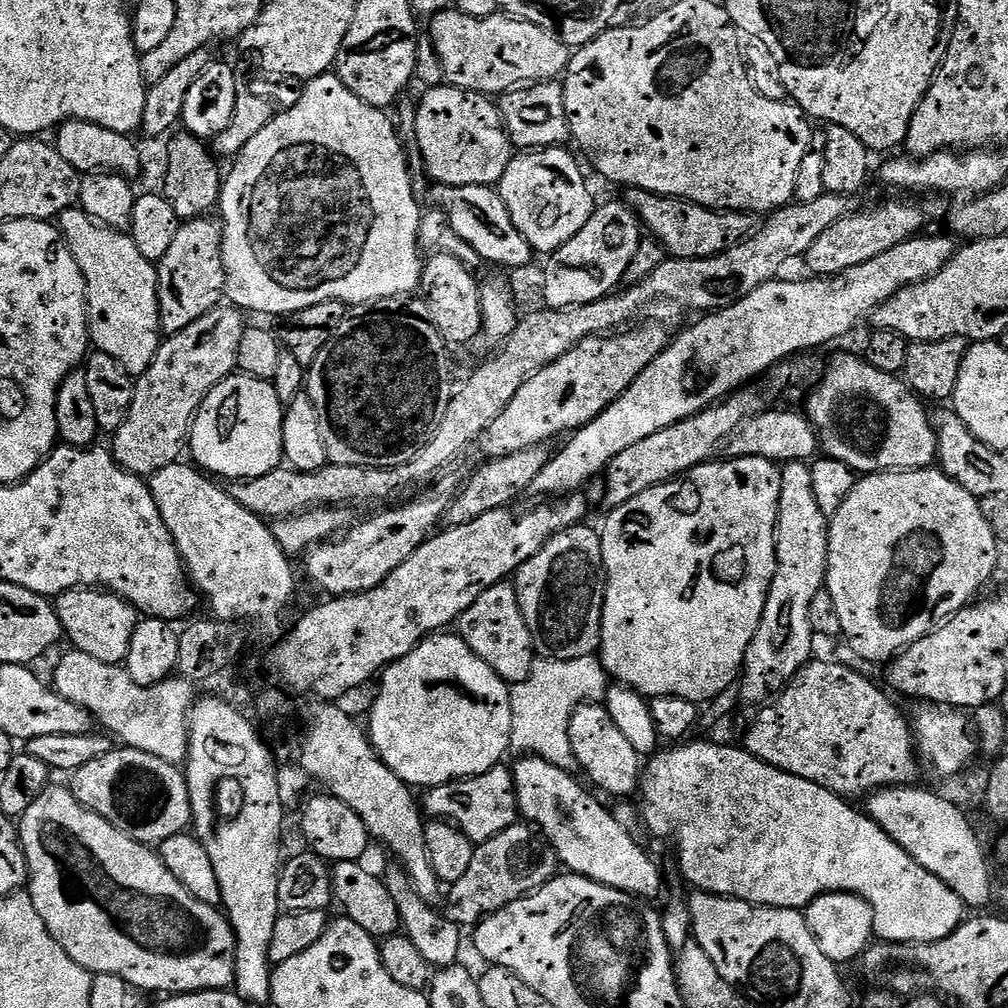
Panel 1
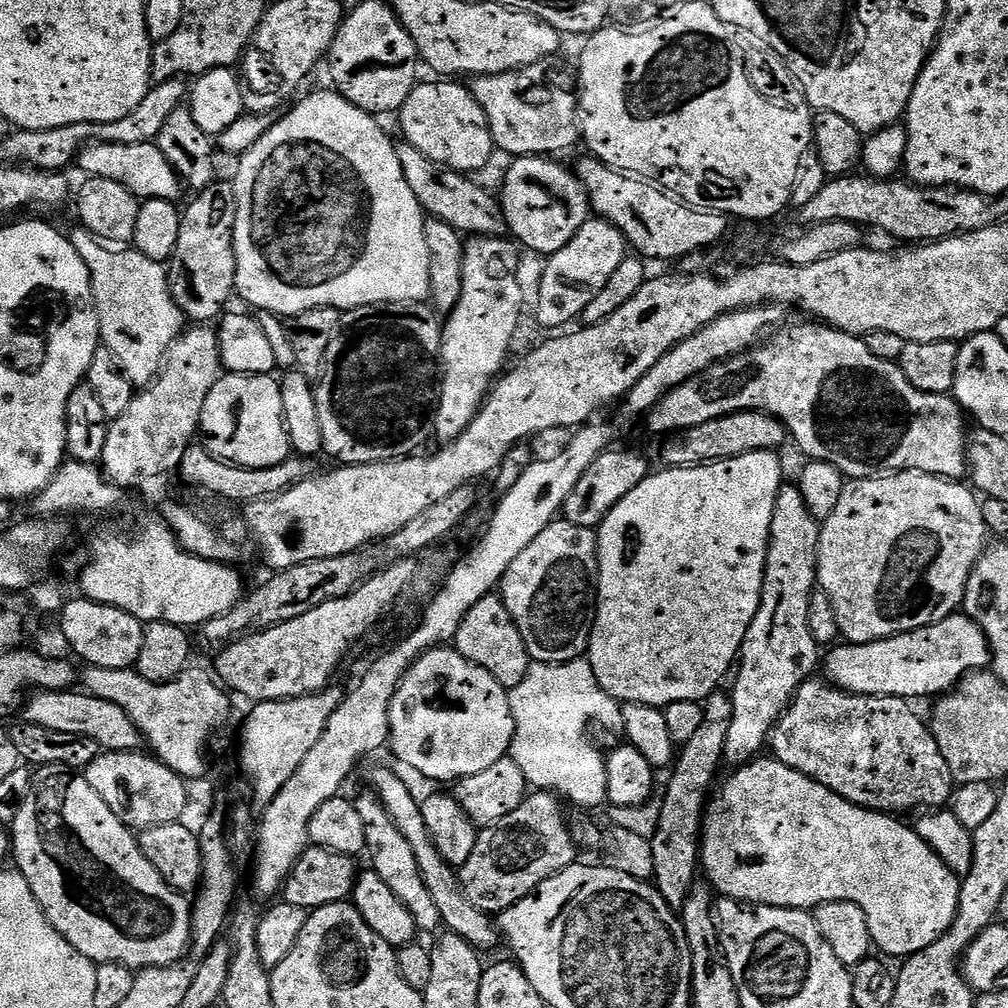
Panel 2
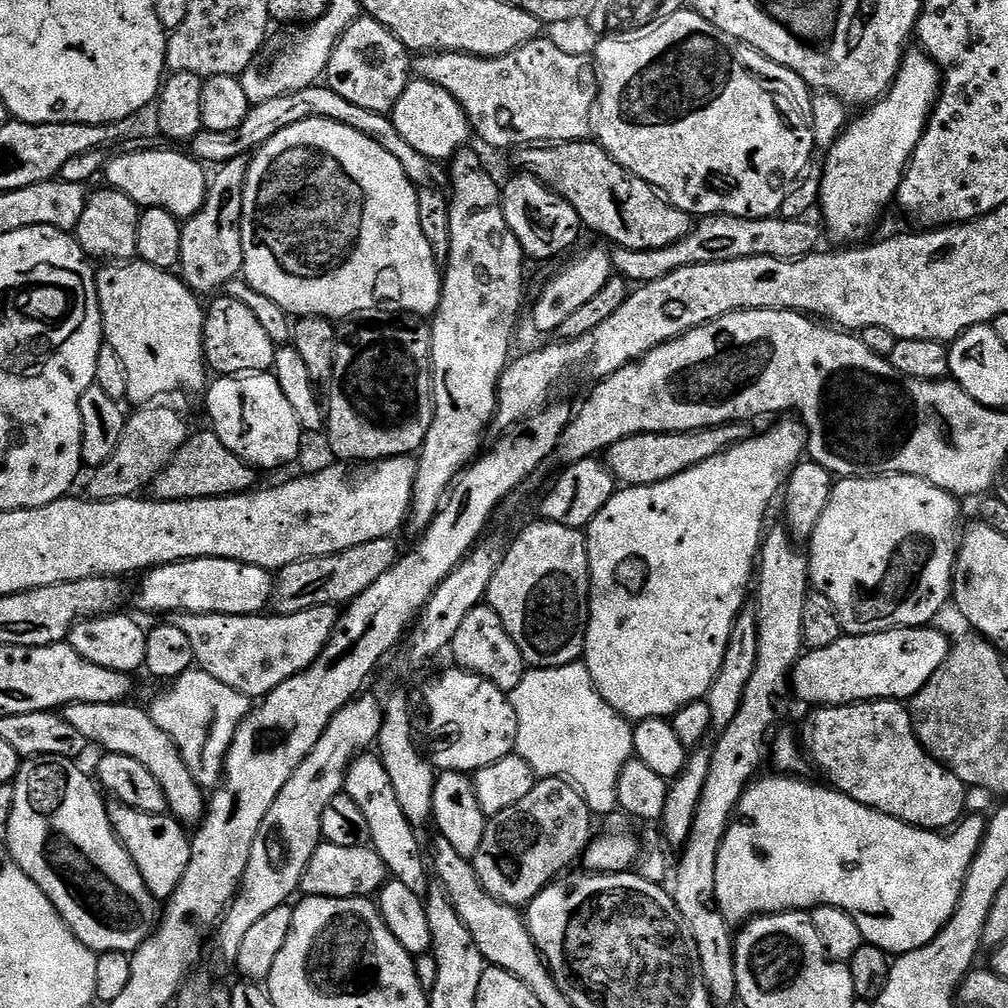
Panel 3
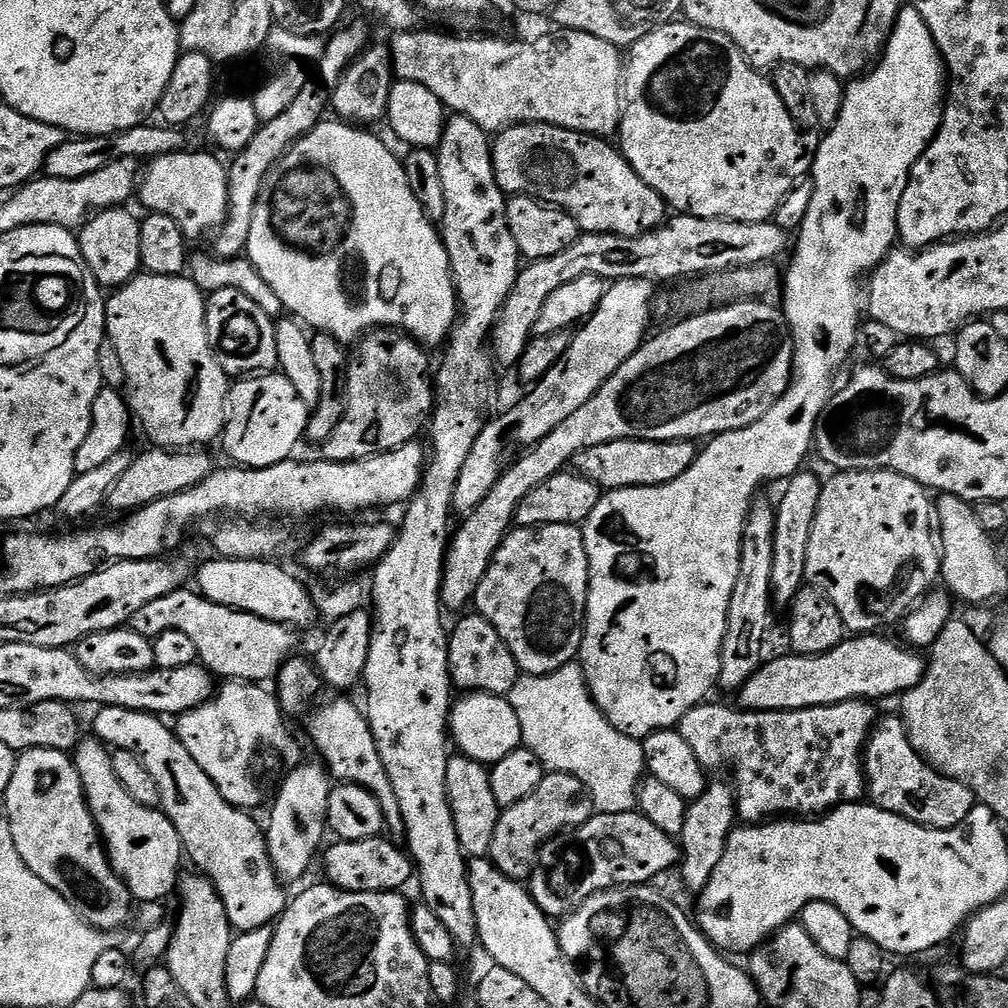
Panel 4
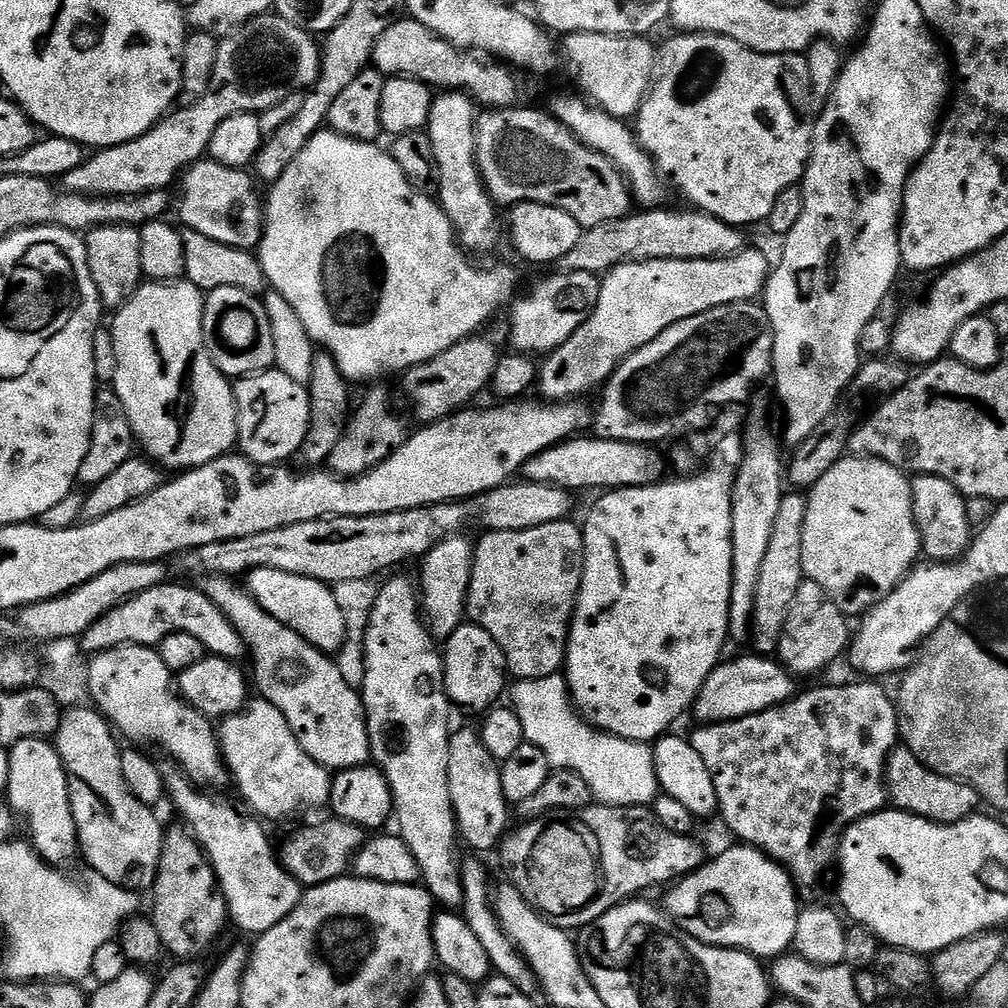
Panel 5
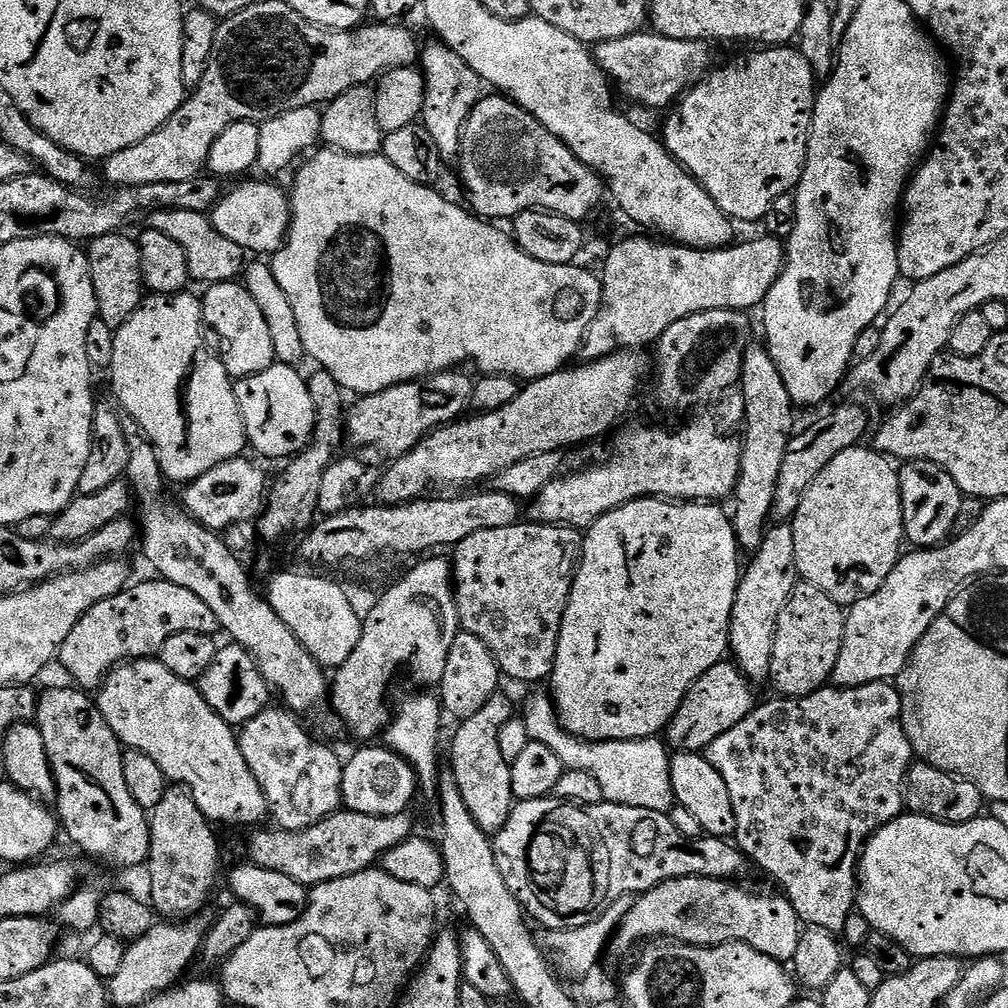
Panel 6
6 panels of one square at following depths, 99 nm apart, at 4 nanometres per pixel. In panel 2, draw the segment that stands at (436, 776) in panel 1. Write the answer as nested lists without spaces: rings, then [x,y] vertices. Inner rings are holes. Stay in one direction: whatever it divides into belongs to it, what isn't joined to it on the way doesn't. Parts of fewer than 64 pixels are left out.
[[[455,647],[431,648],[426,654],[422,654],[414,661],[412,669],[404,675],[404,680],[394,694],[390,706],[390,734],[388,735],[390,749],[392,748],[393,754],[406,767],[413,768],[418,775],[425,776],[428,780],[452,780],[451,782],[458,782],[470,774],[479,774],[481,770],[487,770],[489,766],[494,766],[494,762],[498,762],[504,756],[509,755],[516,727],[514,726],[514,714],[510,710],[508,693],[509,689],[501,686],[490,674],[486,674],[486,670],[482,670],[482,666],[474,666],[474,662],[462,658],[462,654],[457,652]]]

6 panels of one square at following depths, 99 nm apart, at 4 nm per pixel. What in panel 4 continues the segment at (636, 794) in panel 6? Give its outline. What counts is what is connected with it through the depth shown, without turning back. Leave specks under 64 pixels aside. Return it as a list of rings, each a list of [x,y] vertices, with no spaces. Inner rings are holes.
[[[579,663],[567,664],[545,676],[521,675],[520,680],[514,682],[514,690],[508,692],[506,699],[510,706],[514,706],[514,714],[518,714],[523,747],[538,754],[548,772],[561,772],[578,778],[578,782],[586,786],[593,809],[597,813],[622,814],[636,808],[636,791],[640,789],[640,782],[646,776],[643,743],[610,726],[610,722],[600,713],[588,693],[588,684],[584,680],[584,673],[580,671]]]

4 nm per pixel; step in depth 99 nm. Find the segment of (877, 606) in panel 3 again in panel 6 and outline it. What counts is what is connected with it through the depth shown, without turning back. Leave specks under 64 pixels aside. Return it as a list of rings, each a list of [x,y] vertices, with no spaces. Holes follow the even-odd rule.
[[[857,446],[839,452],[814,478],[814,482],[810,482],[810,486],[802,494],[802,502],[798,502],[798,510],[793,514],[790,521],[794,530],[794,558],[796,559],[796,571],[799,579],[818,586],[818,590],[822,590],[831,600],[836,601],[841,606],[851,606],[857,600],[874,594],[874,590],[878,590],[882,586],[882,582],[886,582],[886,578],[890,578],[890,570],[894,570],[894,566],[899,562],[902,549],[906,544],[904,519],[902,518],[902,498],[900,497],[900,473],[895,467],[892,469],[893,461],[884,453],[876,451],[875,447],[872,446],[864,447]]]

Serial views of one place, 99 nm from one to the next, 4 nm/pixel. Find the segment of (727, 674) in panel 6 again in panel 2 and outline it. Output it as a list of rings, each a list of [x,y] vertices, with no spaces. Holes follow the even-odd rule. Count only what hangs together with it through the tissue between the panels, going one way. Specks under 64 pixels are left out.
[[[953,614],[937,624],[885,640],[865,644],[840,642],[829,652],[832,653],[822,660],[822,672],[824,668],[829,684],[859,696],[902,696],[909,702],[915,701],[915,696],[936,698],[951,692],[965,676],[987,669],[992,659],[984,631],[963,614]]]

